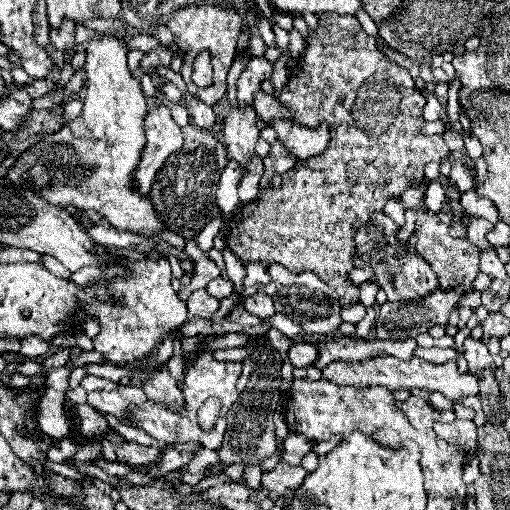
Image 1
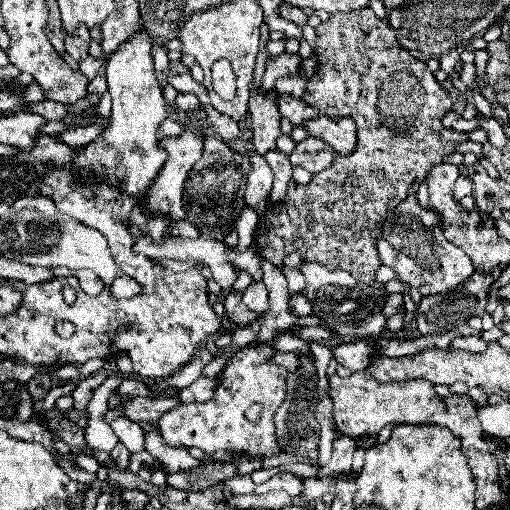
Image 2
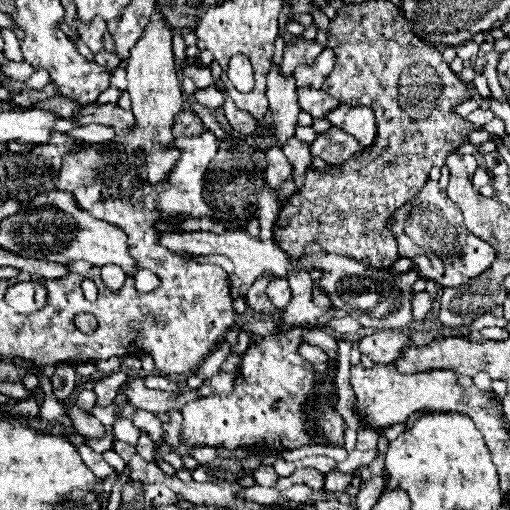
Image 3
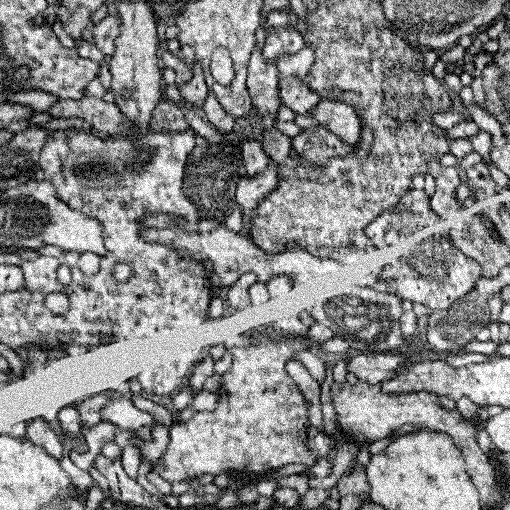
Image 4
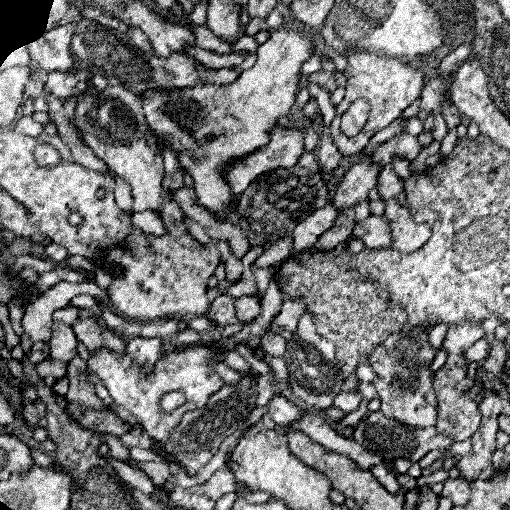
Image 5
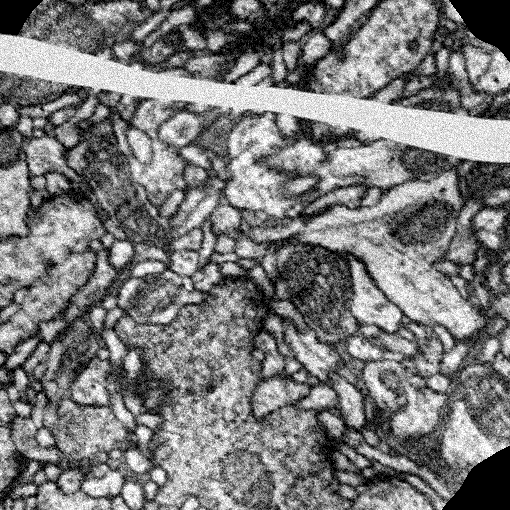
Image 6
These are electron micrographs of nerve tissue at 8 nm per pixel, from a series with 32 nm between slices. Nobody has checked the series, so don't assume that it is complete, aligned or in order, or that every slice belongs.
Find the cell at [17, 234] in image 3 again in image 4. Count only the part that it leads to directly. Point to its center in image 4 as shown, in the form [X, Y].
[22, 217]

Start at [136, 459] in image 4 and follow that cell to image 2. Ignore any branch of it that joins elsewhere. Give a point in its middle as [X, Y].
[120, 454]

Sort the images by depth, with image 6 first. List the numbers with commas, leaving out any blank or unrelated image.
6, 1, 5, 2, 3, 4

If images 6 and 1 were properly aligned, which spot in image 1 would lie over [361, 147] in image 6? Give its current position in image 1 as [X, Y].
[54, 257]

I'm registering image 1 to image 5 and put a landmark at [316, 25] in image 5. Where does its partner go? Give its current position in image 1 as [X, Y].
[118, 17]

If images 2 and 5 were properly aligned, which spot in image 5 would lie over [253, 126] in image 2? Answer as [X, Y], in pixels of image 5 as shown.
[349, 173]

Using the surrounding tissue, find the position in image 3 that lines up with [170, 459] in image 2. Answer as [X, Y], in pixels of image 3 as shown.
[194, 453]

